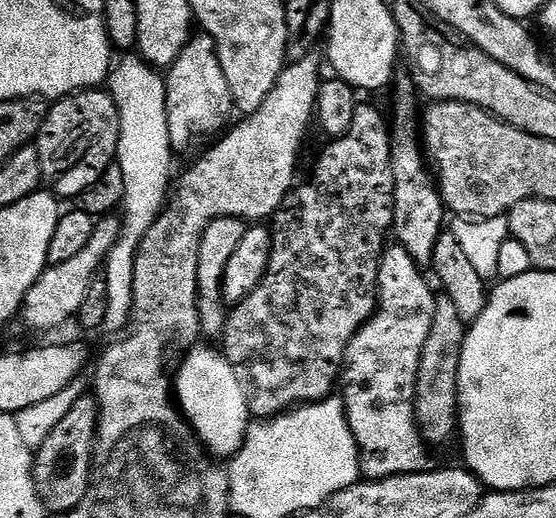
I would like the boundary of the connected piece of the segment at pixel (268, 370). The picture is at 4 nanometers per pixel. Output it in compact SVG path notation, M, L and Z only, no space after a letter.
M361 103L354 114L353 124L346 130L344 136L335 137L324 148L324 153L316 160L316 169L312 177L303 184L297 183L289 192L282 206L271 217L270 231L272 233L272 249L270 250L270 266L262 278L262 282L246 297L241 304L235 305L229 311L228 321L222 337L222 354L232 363L238 382L244 388L244 397L248 400L248 411L256 418L271 418L279 416L302 404L317 404L320 400L329 399L333 395L332 387L337 387L342 376L344 355L360 327L376 313L376 297L380 283L380 260L384 257L386 241L393 231L394 218L394 174L392 173L392 137L390 124L372 104Z

